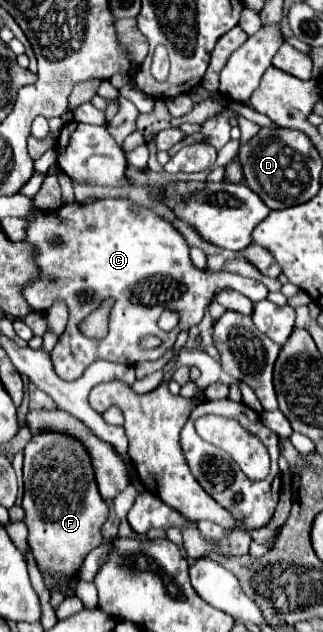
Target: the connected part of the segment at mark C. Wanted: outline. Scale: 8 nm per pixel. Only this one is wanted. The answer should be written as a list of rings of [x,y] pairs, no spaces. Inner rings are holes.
[[[111,197],[111,199],[101,199],[93,205],[63,205],[59,211],[37,211],[27,217],[31,227],[27,227],[27,239],[29,243],[35,243],[39,255],[39,267],[41,267],[41,279],[35,283],[27,283],[25,287],[25,299],[31,303],[33,311],[45,313],[49,311],[51,303],[55,299],[67,301],[69,307],[69,323],[65,333],[59,337],[59,343],[51,351],[53,359],[53,371],[65,379],[65,381],[75,381],[83,375],[83,371],[97,359],[107,359],[113,363],[125,363],[125,365],[135,365],[139,361],[147,359],[159,359],[163,351],[171,349],[179,331],[189,331],[193,325],[199,325],[207,305],[215,299],[215,295],[223,289],[237,289],[245,297],[249,297],[253,303],[261,301],[267,297],[267,287],[255,279],[237,275],[237,273],[227,273],[227,271],[209,271],[209,269],[197,269],[191,263],[189,257],[189,245],[183,239],[183,235],[163,217],[153,213],[151,209],[133,205],[133,201],[125,197]],[[103,299],[115,299],[115,305],[111,309],[109,317],[109,333],[103,339],[91,339],[85,337],[79,331],[79,323],[99,307]],[[165,309],[175,309],[181,313],[181,323],[173,331],[161,331],[157,327],[157,319]],[[145,335],[155,335],[161,339],[161,345],[157,349],[141,349],[139,341]]]

